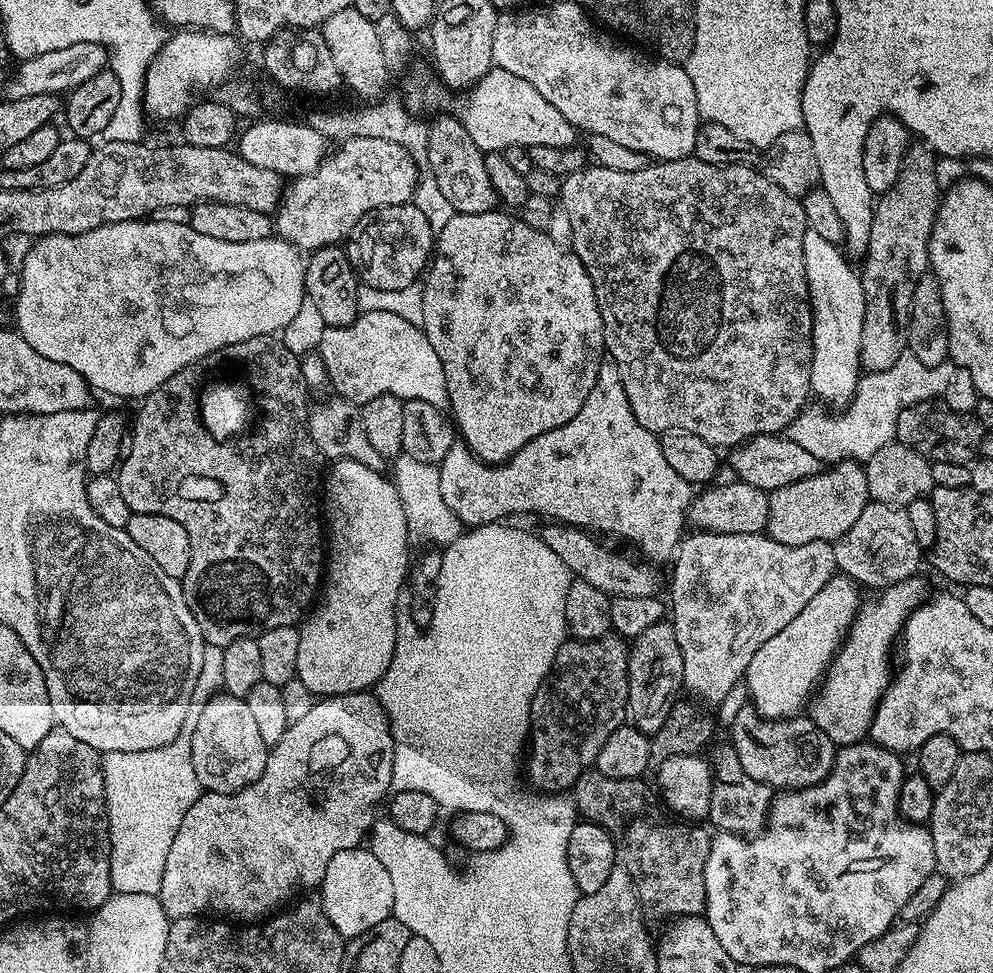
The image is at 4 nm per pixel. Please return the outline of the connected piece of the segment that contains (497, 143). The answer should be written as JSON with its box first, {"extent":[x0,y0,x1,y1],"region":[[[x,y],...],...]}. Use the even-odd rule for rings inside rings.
{"extent":[459,66,578,152],"region":[[[493,66],[488,73],[483,76],[477,84],[473,84],[468,96],[464,100],[464,112],[459,113],[460,121],[466,126],[466,134],[474,138],[474,146],[478,146],[480,151],[503,152],[510,146],[522,146],[526,149],[534,146],[558,146],[559,148],[570,148],[577,143],[578,130],[569,120],[562,118],[559,110],[554,110],[526,78],[518,78],[516,74],[510,74],[506,70]]]}

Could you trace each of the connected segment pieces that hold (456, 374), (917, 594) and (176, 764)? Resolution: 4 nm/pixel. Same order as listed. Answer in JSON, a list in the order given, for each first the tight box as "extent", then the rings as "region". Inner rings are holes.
[{"extent":[422,210,606,464],"region":[[[493,210],[486,214],[455,213],[450,222],[443,226],[434,236],[434,251],[430,257],[430,267],[426,272],[428,284],[423,285],[422,294],[422,327],[426,338],[430,338],[430,346],[438,353],[442,361],[442,370],[446,370],[446,386],[448,387],[448,408],[459,439],[476,457],[485,464],[503,464],[526,442],[538,438],[538,434],[546,434],[546,430],[558,430],[558,426],[566,426],[578,410],[582,410],[582,402],[590,398],[590,390],[594,390],[600,366],[606,356],[603,340],[602,314],[598,310],[598,298],[594,294],[594,282],[590,282],[590,274],[586,274],[586,266],[576,257],[575,252],[558,246],[548,237],[547,231],[539,232],[534,226],[526,226],[526,222],[504,210]]]},{"extent":[810,575,926,744],"region":[[[915,575],[909,580],[891,584],[877,595],[880,596],[877,600],[865,599],[861,603],[848,630],[848,637],[836,651],[832,665],[828,667],[810,701],[810,718],[816,723],[817,730],[830,738],[833,744],[859,744],[871,733],[876,707],[894,679],[892,647],[895,644],[897,647],[908,615],[926,599],[924,584],[920,579],[919,575]]]},{"extent":[102,734,202,896],"region":[[[182,734],[158,750],[106,752],[102,756],[104,801],[110,838],[110,882],[113,893],[159,896],[166,854],[186,810],[202,794],[194,774],[191,735]]]}]

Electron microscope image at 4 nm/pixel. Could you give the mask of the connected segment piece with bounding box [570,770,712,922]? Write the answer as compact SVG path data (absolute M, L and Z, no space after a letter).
M589 770L571 788L570 799L587 823L607 830L616 847L619 867L630 874L641 909L651 919L653 916L668 922L682 916L699 916L706 904L704 870L712 836L707 827L700 828L704 826L681 822L669 815L657 793L644 783L643 779L606 778L606 774Z

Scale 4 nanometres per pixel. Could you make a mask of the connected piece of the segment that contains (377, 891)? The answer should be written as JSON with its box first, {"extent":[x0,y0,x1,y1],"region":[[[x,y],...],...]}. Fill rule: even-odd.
{"extent":[318,846,394,938],"region":[[[361,846],[342,850],[330,858],[330,866],[326,866],[326,874],[318,885],[318,903],[324,910],[324,916],[335,926],[338,934],[345,938],[361,936],[366,930],[378,926],[378,922],[389,919],[392,916],[394,906],[394,884],[390,882],[390,874],[386,874],[386,868],[367,847]]]}

